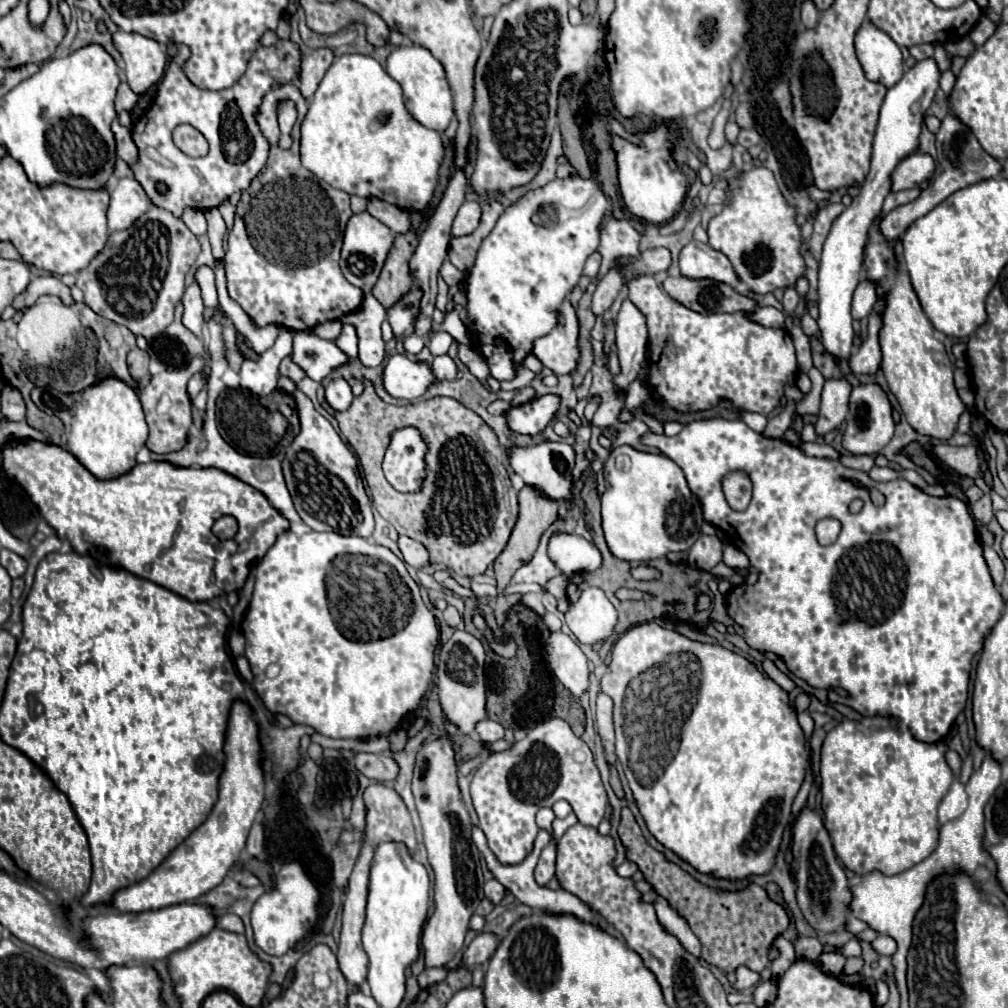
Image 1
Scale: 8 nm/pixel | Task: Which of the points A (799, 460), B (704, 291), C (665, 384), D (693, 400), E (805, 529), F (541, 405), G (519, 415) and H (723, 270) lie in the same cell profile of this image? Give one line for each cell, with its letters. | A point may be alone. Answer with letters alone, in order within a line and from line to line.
A E
B
C D
F G
H

